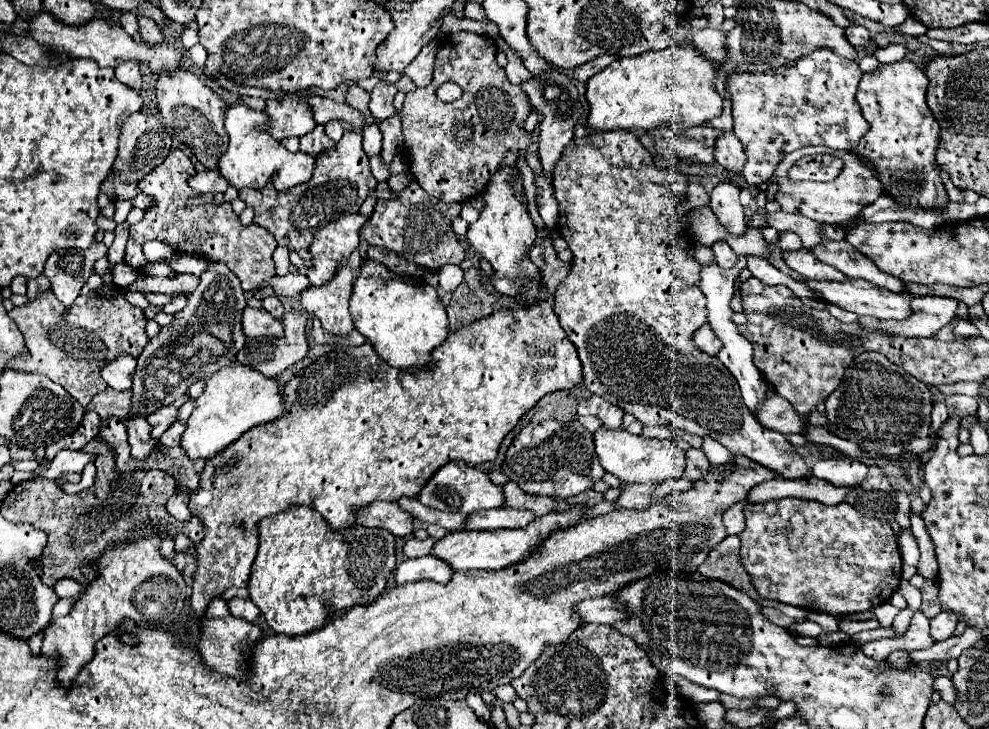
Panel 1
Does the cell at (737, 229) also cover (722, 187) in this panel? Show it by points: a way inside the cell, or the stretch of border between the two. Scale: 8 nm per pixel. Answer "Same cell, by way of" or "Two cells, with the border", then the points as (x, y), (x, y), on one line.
Same cell, by way of (734, 208)

